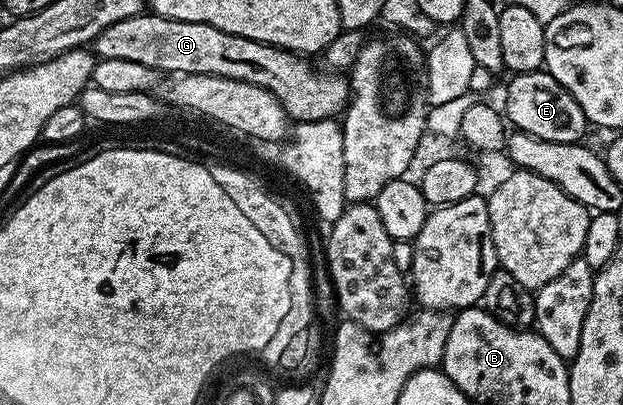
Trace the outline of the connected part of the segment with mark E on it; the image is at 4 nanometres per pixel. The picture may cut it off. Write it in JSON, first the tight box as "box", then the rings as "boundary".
{"box":[503,73,587,145],"boundary":[[[514,73],[508,79],[510,81],[505,89],[503,113],[514,130],[551,143],[576,145],[584,138],[581,136],[587,130],[587,122],[583,107],[575,103],[573,96],[550,73]]]}

